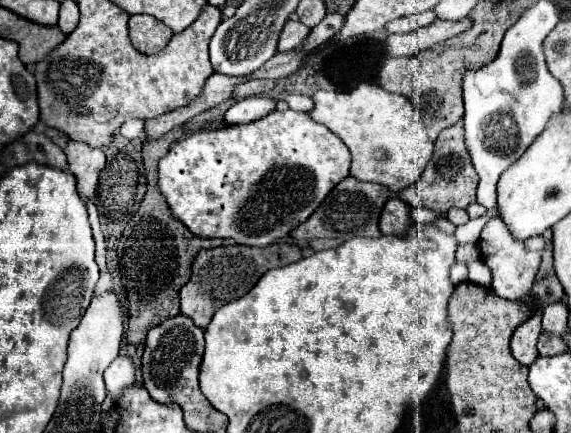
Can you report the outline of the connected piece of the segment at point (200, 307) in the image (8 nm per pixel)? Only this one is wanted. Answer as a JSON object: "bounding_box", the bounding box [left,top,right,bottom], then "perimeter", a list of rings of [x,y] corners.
{"bounding_box":[181,244,303,328],"perimeter":[[[235,244],[235,246],[199,250],[191,266],[193,274],[189,282],[181,288],[181,314],[189,316],[199,328],[205,328],[211,322],[213,314],[223,304],[245,296],[267,270],[287,266],[301,258],[303,258],[301,250],[295,244],[271,244],[265,248],[251,248],[251,246]]]}

